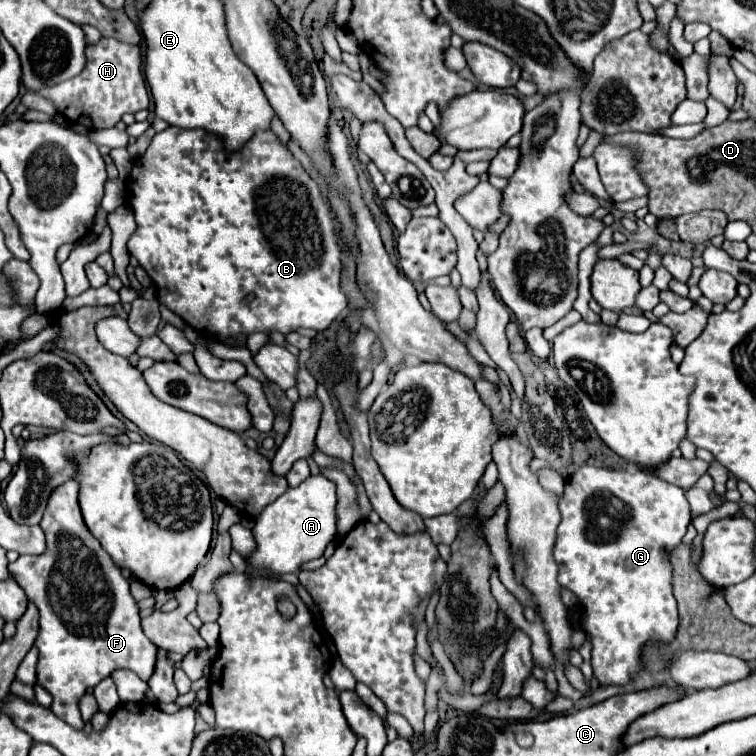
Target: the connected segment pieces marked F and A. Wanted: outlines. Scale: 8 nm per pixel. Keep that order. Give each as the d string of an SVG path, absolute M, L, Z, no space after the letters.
M75 480L51 492L39 524L47 534L45 554L17 558L9 564L9 574L39 610L39 634L33 644L39 650L35 684L53 696L51 710L61 720L83 730L79 700L85 690L119 668L133 670L147 682L155 670L157 646L141 630L139 608L129 592L129 582L87 530L77 496L79 484Z
M317 474L309 476L297 488L289 488L283 496L279 496L275 502L265 506L263 512L255 518L255 526L251 530L257 548L253 550L253 554L245 558L249 570L247 576L271 578L271 576L297 572L301 564L323 556L325 546L337 534L335 504L337 504L335 484L329 482L325 476Z

